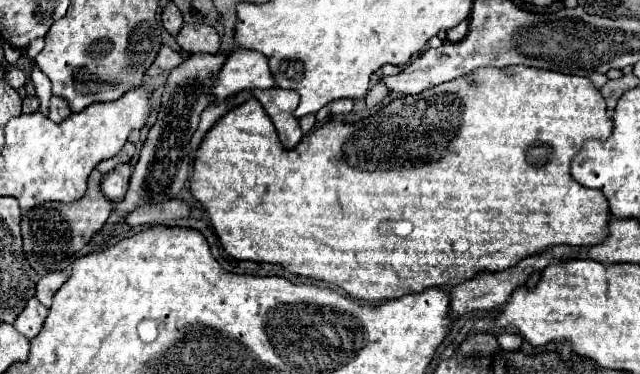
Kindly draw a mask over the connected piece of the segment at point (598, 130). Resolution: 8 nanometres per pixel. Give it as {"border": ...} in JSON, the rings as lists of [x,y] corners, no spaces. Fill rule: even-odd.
{"border":[[[517,67],[515,71],[479,71],[479,83],[471,85],[467,79],[455,79],[445,85],[437,85],[423,95],[401,95],[391,103],[357,123],[343,123],[333,119],[323,127],[311,131],[301,139],[295,149],[285,149],[277,137],[277,129],[263,105],[257,99],[249,99],[231,111],[227,111],[203,137],[193,159],[193,175],[189,179],[193,197],[207,209],[209,221],[223,245],[223,249],[241,261],[279,263],[287,271],[317,281],[325,281],[343,289],[353,299],[363,301],[387,301],[407,293],[421,293],[431,285],[455,287],[477,273],[505,271],[515,267],[521,259],[537,255],[553,245],[595,245],[603,239],[603,227],[607,227],[609,207],[599,191],[585,189],[573,181],[569,173],[571,159],[579,153],[579,147],[587,139],[609,139],[613,121],[607,115],[601,93],[591,85],[587,77],[565,75],[559,71]]]}

